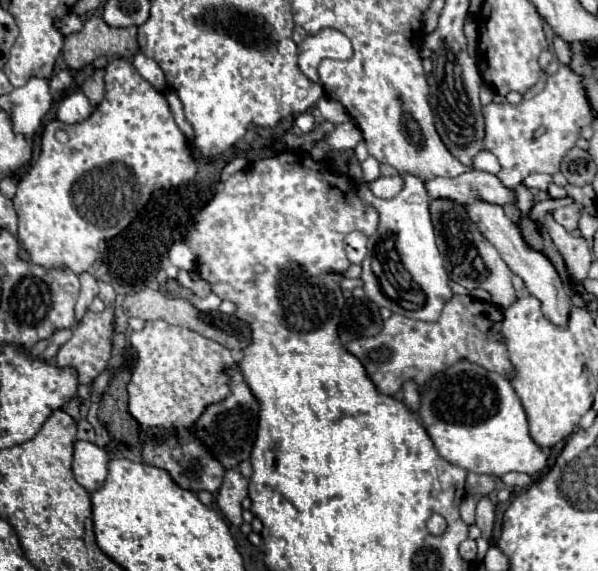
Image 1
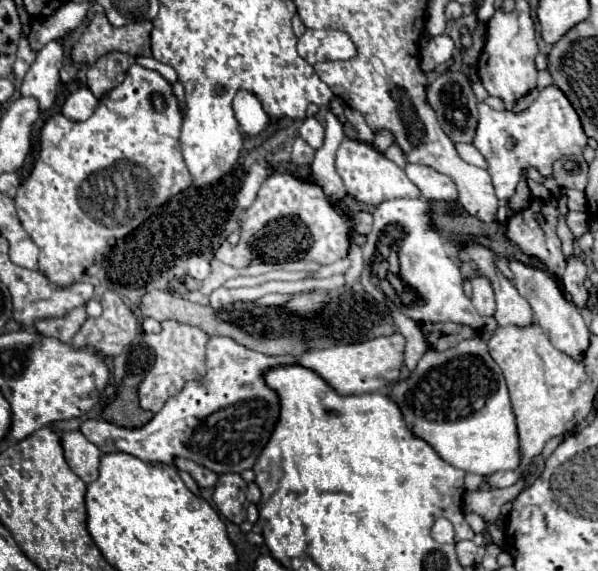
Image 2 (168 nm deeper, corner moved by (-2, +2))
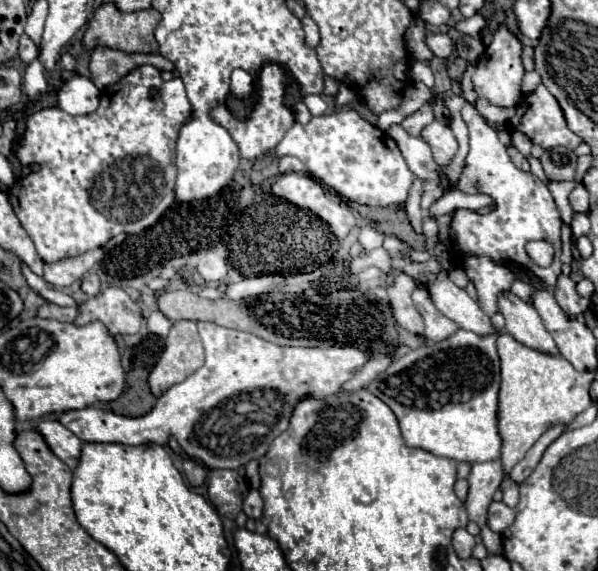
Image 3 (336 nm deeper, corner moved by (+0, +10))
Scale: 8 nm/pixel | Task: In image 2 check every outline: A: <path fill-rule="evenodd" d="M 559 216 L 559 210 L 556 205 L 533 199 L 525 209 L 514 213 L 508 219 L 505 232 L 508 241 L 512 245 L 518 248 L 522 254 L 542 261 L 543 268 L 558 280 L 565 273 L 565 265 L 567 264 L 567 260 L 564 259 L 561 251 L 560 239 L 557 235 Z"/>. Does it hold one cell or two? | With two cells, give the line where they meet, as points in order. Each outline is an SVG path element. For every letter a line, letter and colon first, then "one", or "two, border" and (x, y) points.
A: one

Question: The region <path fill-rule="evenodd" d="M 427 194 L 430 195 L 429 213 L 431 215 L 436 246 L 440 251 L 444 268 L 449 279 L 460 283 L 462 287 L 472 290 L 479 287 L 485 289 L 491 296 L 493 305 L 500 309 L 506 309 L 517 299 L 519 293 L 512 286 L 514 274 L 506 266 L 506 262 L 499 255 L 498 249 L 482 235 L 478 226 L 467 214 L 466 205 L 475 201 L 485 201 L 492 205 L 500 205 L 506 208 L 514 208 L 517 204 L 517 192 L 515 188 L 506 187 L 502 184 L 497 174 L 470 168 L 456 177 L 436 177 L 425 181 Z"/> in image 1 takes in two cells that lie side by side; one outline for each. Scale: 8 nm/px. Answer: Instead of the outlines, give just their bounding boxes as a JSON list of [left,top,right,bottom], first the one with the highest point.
[[425,168,517,208],[429,198,519,310]]

